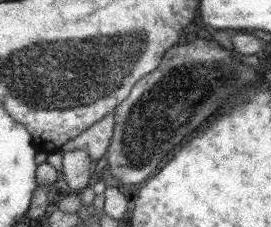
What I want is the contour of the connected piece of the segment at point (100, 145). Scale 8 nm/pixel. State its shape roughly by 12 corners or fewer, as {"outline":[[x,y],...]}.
{"outline":[[112,111],[64,143],[64,153],[85,149],[93,161],[106,154],[115,125]]}

